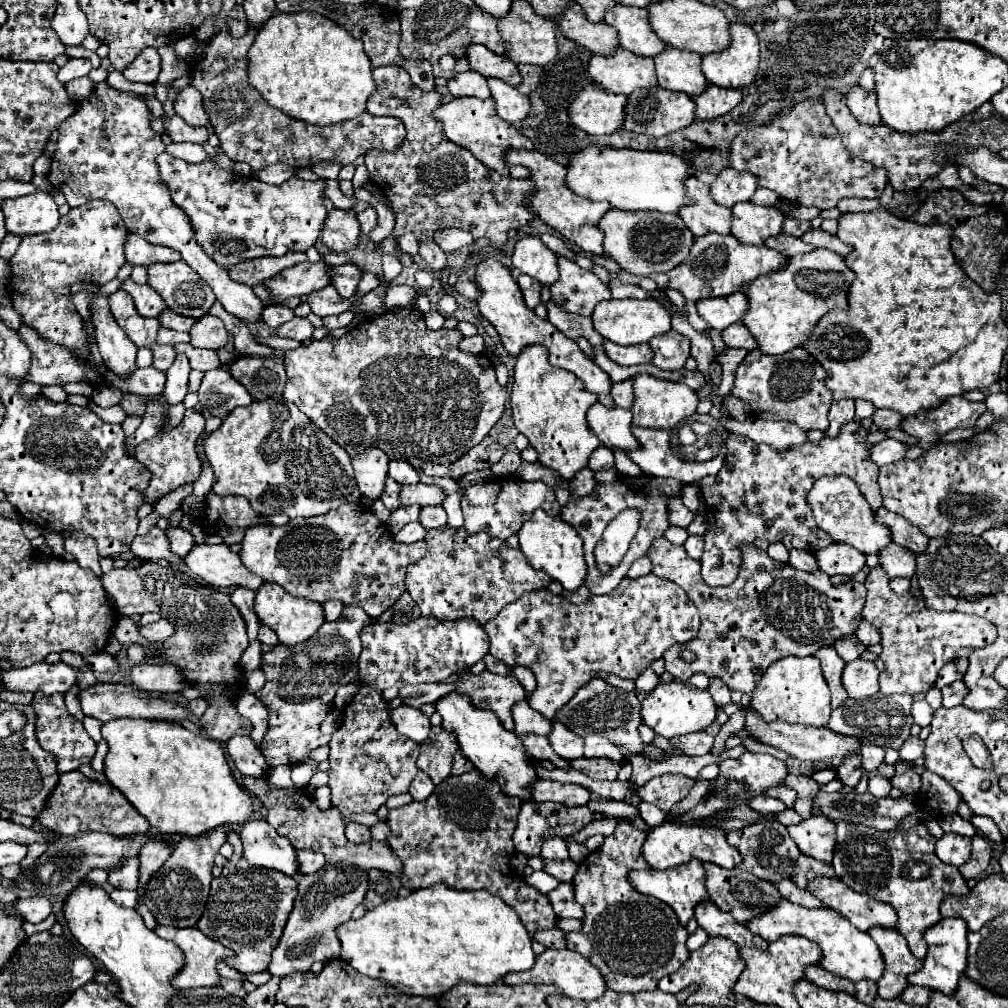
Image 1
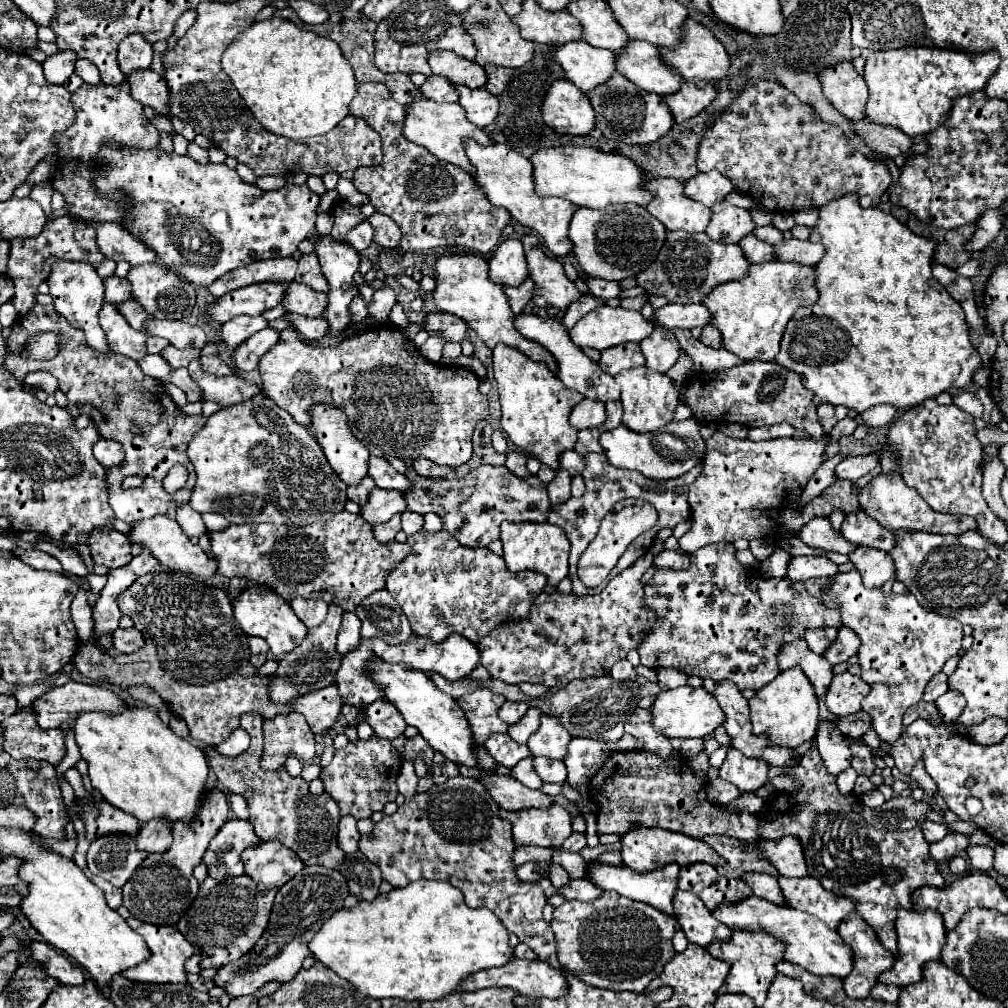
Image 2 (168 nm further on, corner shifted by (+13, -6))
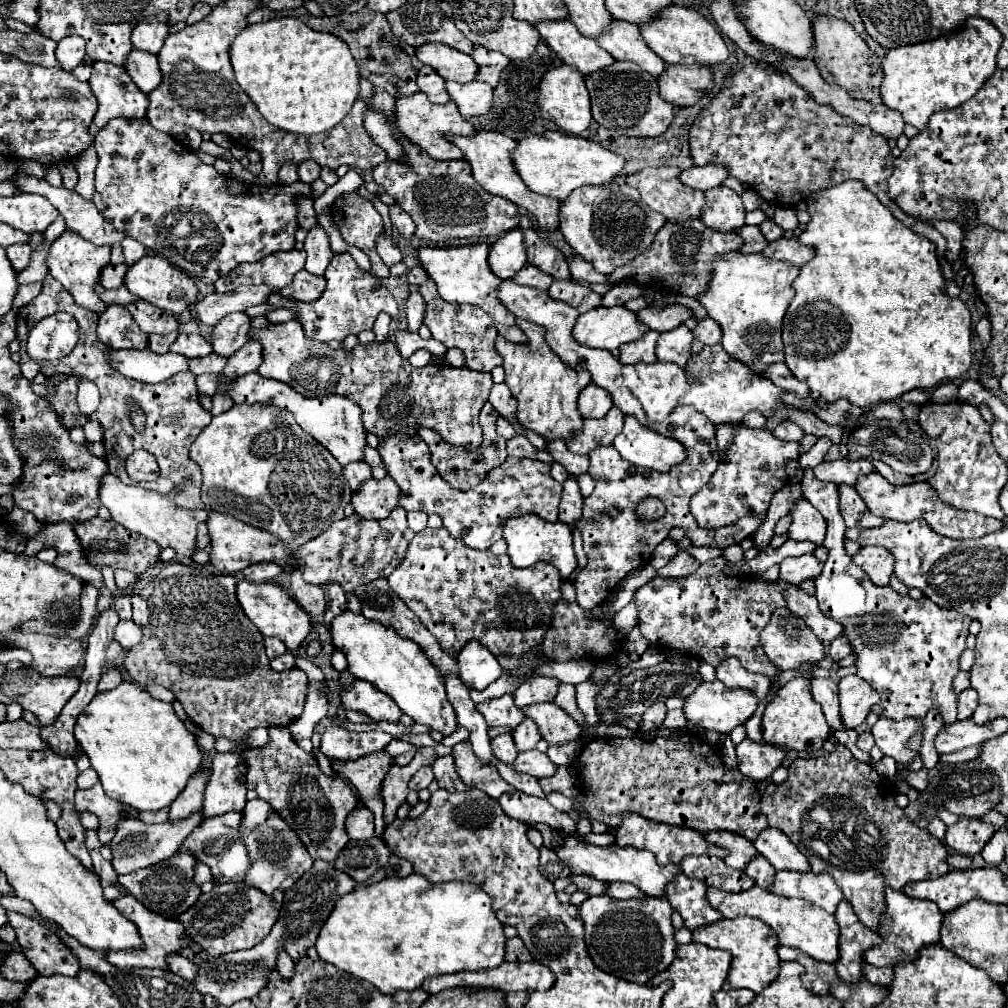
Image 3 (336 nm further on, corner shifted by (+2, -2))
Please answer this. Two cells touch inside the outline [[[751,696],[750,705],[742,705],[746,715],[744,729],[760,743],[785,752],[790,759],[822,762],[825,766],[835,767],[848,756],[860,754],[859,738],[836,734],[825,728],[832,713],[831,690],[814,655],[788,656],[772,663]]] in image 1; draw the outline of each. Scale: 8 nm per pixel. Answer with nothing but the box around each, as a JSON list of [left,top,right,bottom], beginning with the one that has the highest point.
[[749,655,831,728],[743,706,861,767]]

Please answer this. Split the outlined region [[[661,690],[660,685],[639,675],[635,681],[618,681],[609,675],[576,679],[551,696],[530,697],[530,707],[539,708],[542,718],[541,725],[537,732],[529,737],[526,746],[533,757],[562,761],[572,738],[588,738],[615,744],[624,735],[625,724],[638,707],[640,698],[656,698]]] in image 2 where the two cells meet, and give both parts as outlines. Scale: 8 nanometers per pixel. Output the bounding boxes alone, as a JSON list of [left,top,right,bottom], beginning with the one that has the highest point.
[[530,675,661,744],[526,715,572,761]]

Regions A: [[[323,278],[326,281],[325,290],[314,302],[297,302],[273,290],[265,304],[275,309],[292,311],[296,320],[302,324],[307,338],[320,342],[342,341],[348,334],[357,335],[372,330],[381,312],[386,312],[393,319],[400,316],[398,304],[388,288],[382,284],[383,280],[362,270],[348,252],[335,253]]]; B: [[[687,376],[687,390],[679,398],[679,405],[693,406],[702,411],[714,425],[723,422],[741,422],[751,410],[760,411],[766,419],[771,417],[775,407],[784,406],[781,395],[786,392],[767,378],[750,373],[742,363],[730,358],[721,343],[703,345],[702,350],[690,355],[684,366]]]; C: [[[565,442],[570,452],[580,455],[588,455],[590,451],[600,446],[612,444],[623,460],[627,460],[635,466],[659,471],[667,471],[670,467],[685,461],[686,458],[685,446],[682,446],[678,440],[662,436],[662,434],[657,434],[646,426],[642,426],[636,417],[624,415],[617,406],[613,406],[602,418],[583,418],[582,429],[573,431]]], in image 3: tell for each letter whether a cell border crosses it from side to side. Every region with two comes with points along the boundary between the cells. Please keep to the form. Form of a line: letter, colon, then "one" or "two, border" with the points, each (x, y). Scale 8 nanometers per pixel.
A: one
B: one
C: two, border (624, 415), (622, 428), (613, 438), (612, 443)

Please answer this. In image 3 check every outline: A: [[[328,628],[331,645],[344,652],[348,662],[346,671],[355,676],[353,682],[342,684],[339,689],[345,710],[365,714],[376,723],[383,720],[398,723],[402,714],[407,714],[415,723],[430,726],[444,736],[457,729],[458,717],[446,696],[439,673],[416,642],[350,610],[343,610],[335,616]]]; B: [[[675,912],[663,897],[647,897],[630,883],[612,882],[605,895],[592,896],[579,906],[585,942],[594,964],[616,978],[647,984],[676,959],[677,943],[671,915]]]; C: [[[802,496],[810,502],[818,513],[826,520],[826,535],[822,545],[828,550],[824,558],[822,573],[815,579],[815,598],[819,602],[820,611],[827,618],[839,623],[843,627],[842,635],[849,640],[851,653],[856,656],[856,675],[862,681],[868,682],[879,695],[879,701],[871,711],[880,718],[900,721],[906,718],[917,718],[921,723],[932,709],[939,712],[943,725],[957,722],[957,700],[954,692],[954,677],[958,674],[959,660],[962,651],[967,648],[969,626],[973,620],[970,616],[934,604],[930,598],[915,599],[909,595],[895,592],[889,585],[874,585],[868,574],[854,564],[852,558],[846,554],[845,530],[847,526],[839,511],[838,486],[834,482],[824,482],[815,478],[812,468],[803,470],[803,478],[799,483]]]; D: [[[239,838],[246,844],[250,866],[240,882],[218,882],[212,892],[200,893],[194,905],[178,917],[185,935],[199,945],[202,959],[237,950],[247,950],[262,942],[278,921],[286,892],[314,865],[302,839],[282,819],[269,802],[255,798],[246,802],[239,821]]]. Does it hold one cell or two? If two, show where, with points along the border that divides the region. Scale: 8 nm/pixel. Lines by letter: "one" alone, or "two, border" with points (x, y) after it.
A: two, border (355, 679), (365, 679), (375, 685), (403, 713)
B: two, border (605, 895), (618, 899), (646, 897)
C: one
D: two, border (243, 881), (245, 885), (251, 885), (263, 893), (269, 894), (276, 890), (282, 892)

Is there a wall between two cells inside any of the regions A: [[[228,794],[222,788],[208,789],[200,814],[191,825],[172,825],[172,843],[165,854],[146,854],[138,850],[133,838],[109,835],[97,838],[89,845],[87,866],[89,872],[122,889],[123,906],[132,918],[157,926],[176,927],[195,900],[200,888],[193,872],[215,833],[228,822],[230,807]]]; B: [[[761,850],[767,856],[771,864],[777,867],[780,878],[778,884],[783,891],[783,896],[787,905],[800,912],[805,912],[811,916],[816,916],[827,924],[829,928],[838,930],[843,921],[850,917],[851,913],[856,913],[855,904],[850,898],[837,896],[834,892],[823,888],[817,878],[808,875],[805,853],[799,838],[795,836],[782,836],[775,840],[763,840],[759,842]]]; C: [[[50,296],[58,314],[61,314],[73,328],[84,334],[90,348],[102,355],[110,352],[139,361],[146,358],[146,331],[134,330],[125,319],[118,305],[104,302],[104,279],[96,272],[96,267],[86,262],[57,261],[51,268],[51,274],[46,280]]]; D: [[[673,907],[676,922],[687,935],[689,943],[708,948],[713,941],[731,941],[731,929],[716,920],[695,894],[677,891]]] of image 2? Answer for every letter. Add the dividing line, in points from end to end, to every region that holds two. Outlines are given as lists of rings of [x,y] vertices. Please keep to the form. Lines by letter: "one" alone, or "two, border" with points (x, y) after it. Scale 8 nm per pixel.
A: two, border (147, 854), (122, 885), (122, 888)
B: two, border (808, 875), (798, 877), (780, 876)
C: two, border (104, 302), (98, 311), (97, 320), (110, 351)
D: one

